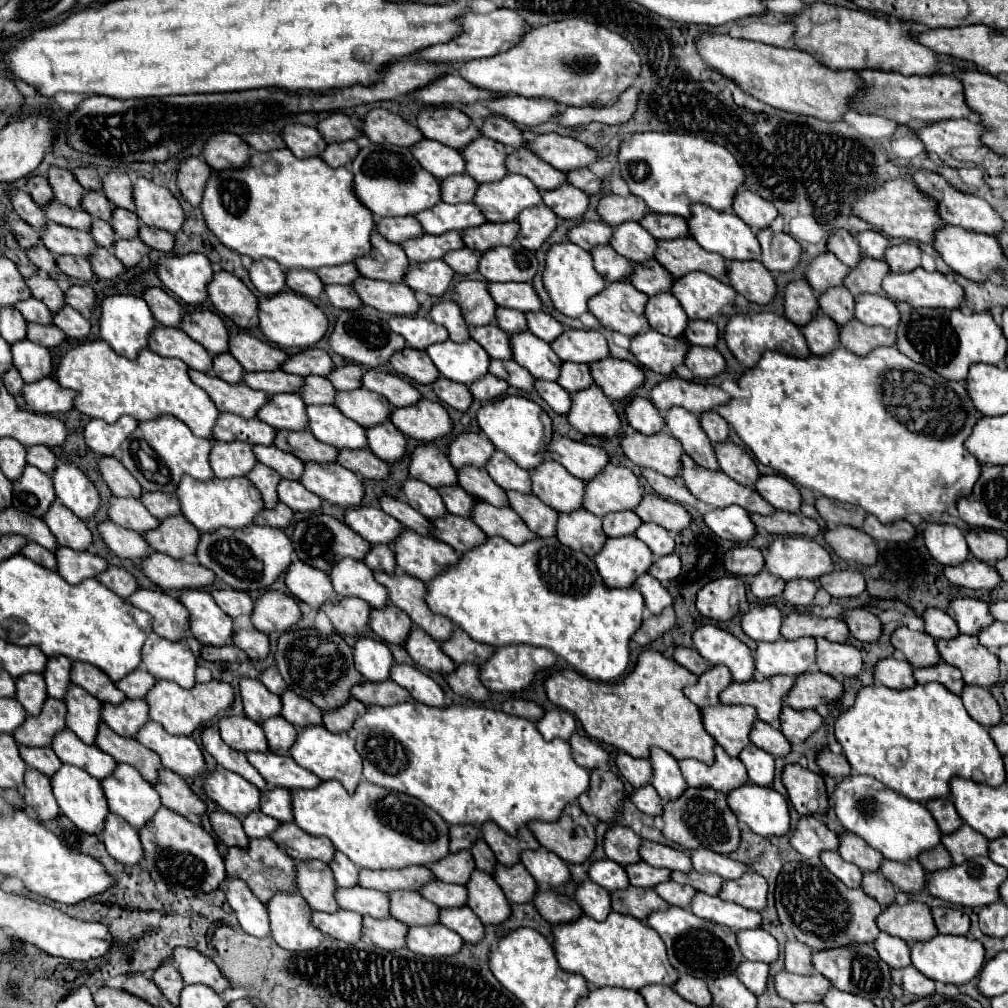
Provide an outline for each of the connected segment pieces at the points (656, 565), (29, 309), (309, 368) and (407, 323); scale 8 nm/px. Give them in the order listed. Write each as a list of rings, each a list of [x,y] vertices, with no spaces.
[[[670,553],[670,555],[654,559],[654,563],[648,569],[648,573],[652,577],[656,577],[662,585],[668,585],[672,579],[676,579],[680,575],[680,569],[682,569],[680,557],[676,557],[676,553]]]
[[[26,299],[16,303],[16,309],[26,317],[30,323],[40,323],[40,325],[52,325],[52,311],[38,299]]]
[[[304,349],[302,353],[292,355],[284,363],[286,373],[296,373],[302,377],[308,377],[308,375],[326,377],[328,373],[332,373],[332,369],[334,369],[334,363],[332,363],[330,355],[322,349]]]
[[[418,315],[392,317],[388,325],[394,333],[402,335],[412,349],[426,349],[428,345],[442,343],[448,339],[448,331],[442,329],[442,325],[436,325],[434,321],[428,321]]]

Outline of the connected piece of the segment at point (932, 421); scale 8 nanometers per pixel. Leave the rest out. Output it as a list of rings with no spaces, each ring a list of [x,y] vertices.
[[[840,347],[834,349],[830,355],[824,357],[808,357],[808,359],[796,359],[788,357],[776,351],[768,351],[762,355],[760,363],[756,363],[754,369],[746,371],[740,379],[738,385],[746,397],[742,399],[732,399],[728,405],[718,407],[718,413],[734,427],[738,437],[750,447],[750,451],[756,455],[756,459],[762,465],[768,465],[776,469],[778,473],[786,475],[794,483],[808,487],[812,491],[818,491],[824,497],[842,501],[842,503],[852,503],[862,507],[866,513],[878,517],[884,523],[892,521],[904,521],[908,515],[932,515],[932,513],[946,513],[948,507],[954,507],[962,497],[970,497],[976,481],[980,479],[980,463],[968,449],[964,449],[964,441],[972,435],[972,429],[976,421],[980,421],[980,411],[972,405],[972,399],[968,397],[968,389],[962,381],[950,381],[934,373],[930,367],[914,363],[908,359],[904,353],[900,353],[896,347],[878,347],[866,357],[858,357],[852,351]]]

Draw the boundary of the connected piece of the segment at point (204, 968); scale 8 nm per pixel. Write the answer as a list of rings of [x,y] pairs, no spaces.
[[[176,947],[172,951],[172,959],[174,959],[176,969],[180,971],[182,979],[188,985],[204,983],[204,985],[212,987],[214,991],[222,991],[222,989],[226,989],[230,985],[226,981],[226,977],[220,973],[218,965],[210,957],[204,957],[202,953],[198,953],[196,949]]]

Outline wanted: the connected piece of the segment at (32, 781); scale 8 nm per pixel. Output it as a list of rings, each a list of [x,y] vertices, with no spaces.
[[[36,769],[26,771],[24,799],[26,799],[26,805],[32,807],[32,811],[38,815],[38,819],[42,823],[54,821],[60,817],[60,807],[56,805],[56,797],[52,793],[50,777],[36,771]]]

